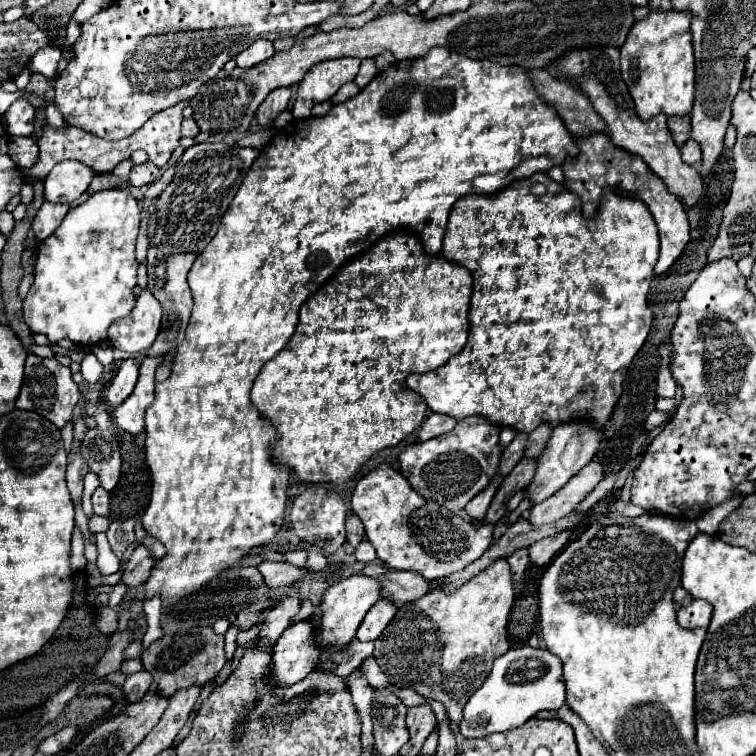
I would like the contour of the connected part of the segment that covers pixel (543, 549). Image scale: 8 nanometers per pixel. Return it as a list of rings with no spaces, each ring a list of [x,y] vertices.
[[[565,529],[565,531],[557,533],[557,535],[551,535],[551,537],[545,537],[545,539],[537,541],[537,543],[533,543],[533,545],[531,545],[531,551],[529,551],[531,563],[535,563],[535,565],[539,565],[539,567],[547,565],[547,563],[567,545],[571,531],[573,531],[573,529]]]

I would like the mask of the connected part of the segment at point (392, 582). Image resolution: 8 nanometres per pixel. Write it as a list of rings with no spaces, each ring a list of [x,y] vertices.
[[[377,563],[363,565],[361,571],[367,575],[381,577],[381,583],[383,583],[381,597],[393,603],[401,603],[401,605],[411,603],[423,597],[425,593],[429,593],[431,583],[425,577],[421,577],[421,573],[415,573],[415,571],[393,571],[391,567],[377,565]]]

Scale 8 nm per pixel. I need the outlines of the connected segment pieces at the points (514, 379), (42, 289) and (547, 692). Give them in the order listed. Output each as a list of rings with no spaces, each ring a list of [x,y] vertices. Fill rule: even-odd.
[[[535,173],[533,177],[513,181],[509,187],[493,195],[463,195],[451,209],[445,239],[443,239],[443,253],[445,257],[449,257],[449,261],[453,259],[465,265],[473,275],[473,295],[469,307],[469,339],[465,347],[455,357],[451,357],[443,367],[429,373],[411,373],[405,379],[409,389],[419,393],[435,413],[445,413],[455,419],[465,419],[469,415],[483,415],[497,425],[509,425],[523,433],[531,433],[543,421],[555,427],[577,413],[587,413],[597,423],[597,427],[603,427],[619,395],[622,394],[622,386],[615,386],[615,383],[611,385],[611,377],[618,375],[622,381],[624,380],[626,372],[623,371],[628,369],[633,357],[645,343],[653,319],[653,313],[649,311],[647,305],[647,293],[651,287],[651,279],[655,277],[653,267],[659,255],[659,235],[647,205],[637,197],[619,195],[611,187],[607,187],[603,189],[599,211],[595,213],[593,219],[587,219],[583,217],[581,203],[575,195],[569,195],[569,191],[561,183],[553,181],[547,173]]]
[[[107,189],[93,193],[85,203],[71,209],[57,233],[39,243],[35,259],[35,281],[29,295],[23,299],[23,321],[33,333],[43,333],[51,343],[69,339],[81,347],[107,343],[111,323],[129,317],[135,307],[133,287],[137,285],[135,239],[139,229],[139,201],[127,189]]]
[[[529,645],[509,649],[493,663],[491,673],[483,685],[467,699],[463,707],[463,719],[459,733],[465,739],[485,737],[495,731],[509,731],[523,725],[537,711],[561,709],[565,705],[565,683],[559,657],[553,657],[547,649],[533,649]]]

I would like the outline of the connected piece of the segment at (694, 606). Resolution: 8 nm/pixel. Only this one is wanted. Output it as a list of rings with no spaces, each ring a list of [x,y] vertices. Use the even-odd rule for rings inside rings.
[[[691,601],[687,607],[677,611],[677,621],[681,627],[709,627],[713,617],[713,605],[705,601]]]

